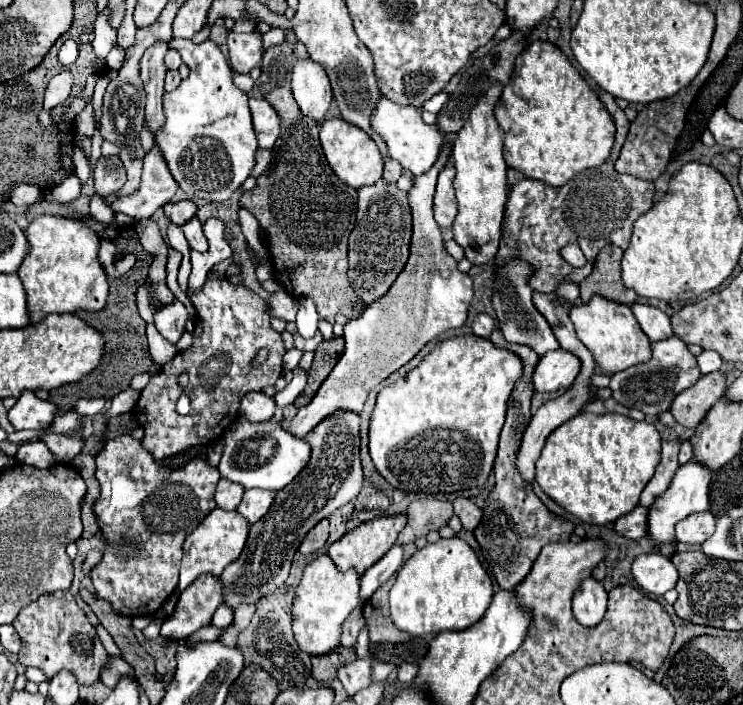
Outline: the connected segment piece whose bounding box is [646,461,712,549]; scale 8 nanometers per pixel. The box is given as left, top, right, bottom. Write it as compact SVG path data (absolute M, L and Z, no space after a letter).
M690 461L690 463L682 465L676 471L670 487L662 495L658 495L654 499L654 505L650 505L650 511L648 511L648 531L646 531L648 539L654 541L654 549L660 549L662 545L672 545L674 547L676 545L674 525L680 519L684 519L684 517L688 517L692 513L700 513L700 511L708 509L708 505L710 505L710 499L708 499L710 477L712 475L710 475L710 471L706 467L702 467L696 461Z

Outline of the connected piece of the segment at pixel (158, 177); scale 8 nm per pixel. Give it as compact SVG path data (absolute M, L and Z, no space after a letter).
M154 143L154 147L144 157L142 181L138 191L134 191L134 195L116 197L110 207L114 211L130 215L132 219L152 217L156 209L172 201L176 191L178 183L174 183L174 177L166 167L166 159L162 159L162 151L158 151L158 143Z

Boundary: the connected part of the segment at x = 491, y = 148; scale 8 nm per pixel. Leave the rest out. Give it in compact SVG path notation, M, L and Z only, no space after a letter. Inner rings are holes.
M492 85L482 101L472 109L468 121L452 141L452 163L456 167L454 191L458 199L458 215L452 231L454 241L464 249L466 259L474 265L492 263L500 245L502 211L506 205L506 161L502 155L504 131L494 117L494 107L500 99L502 87Z

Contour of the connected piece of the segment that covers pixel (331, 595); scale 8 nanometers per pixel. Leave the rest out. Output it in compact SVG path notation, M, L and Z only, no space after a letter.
M320 555L306 565L292 607L294 639L302 651L306 651L308 655L324 655L326 651L332 651L340 645L340 627L344 619L354 609L362 607L358 589L360 575L356 571L338 571L338 567L328 555Z

